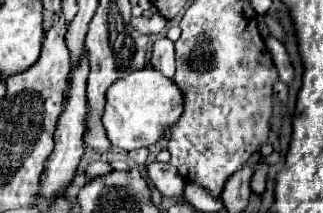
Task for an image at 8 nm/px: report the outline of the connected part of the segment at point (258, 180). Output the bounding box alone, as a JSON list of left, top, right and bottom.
[251,162,269,194]

